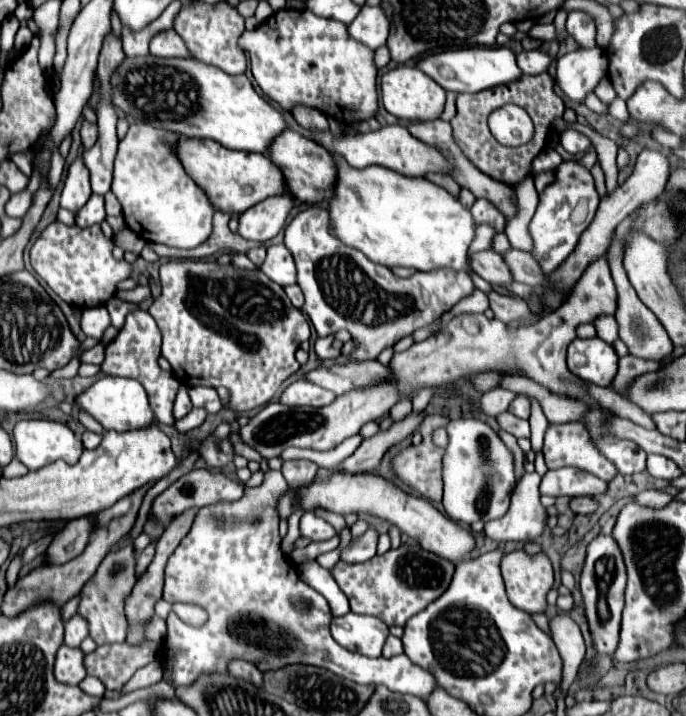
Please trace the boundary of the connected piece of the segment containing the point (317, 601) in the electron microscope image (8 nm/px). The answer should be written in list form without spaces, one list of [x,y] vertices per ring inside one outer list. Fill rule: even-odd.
[[[269,469],[265,479],[259,487],[247,487],[245,495],[233,503],[219,503],[211,507],[203,507],[191,531],[183,537],[179,547],[167,561],[165,567],[165,581],[163,581],[163,599],[167,603],[193,603],[201,605],[209,613],[209,621],[203,627],[191,627],[183,623],[173,611],[167,617],[169,635],[165,639],[163,651],[165,657],[171,657],[173,663],[173,685],[187,685],[199,677],[203,671],[227,671],[229,659],[247,659],[259,667],[259,671],[279,669],[289,663],[305,663],[333,671],[339,677],[351,679],[355,683],[371,683],[371,685],[385,685],[395,693],[409,693],[425,699],[435,689],[435,679],[429,671],[423,671],[419,665],[409,661],[405,653],[395,655],[391,659],[385,657],[365,657],[359,653],[351,653],[343,649],[329,633],[331,623],[331,609],[323,595],[311,589],[307,583],[301,581],[297,567],[289,561],[285,553],[279,551],[279,517],[275,515],[275,501],[281,493],[285,493],[287,481],[283,479],[281,471]],[[223,515],[225,525],[215,521],[215,517]],[[295,599],[305,599],[309,603],[307,611],[293,609]]]

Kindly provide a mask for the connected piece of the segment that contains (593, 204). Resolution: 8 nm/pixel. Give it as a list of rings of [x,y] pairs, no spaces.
[[[563,161],[557,169],[555,183],[539,193],[537,211],[529,223],[529,235],[533,239],[531,255],[541,265],[543,273],[555,271],[559,263],[563,263],[563,259],[575,249],[579,235],[595,217],[599,205],[599,193],[595,191],[595,183],[587,167],[579,161]]]

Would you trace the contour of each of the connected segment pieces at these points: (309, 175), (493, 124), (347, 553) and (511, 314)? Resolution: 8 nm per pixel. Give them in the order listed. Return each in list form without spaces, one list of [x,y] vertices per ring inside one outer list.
[[[287,129],[281,135],[275,135],[265,151],[265,155],[281,169],[285,183],[289,187],[289,191],[305,203],[317,203],[321,199],[331,199],[333,195],[333,187],[335,187],[335,167],[333,167],[333,159],[329,155],[329,151],[325,147],[321,147],[319,143]]]
[[[503,105],[489,115],[491,135],[505,147],[519,147],[531,141],[533,123],[527,111],[517,105]]]
[[[369,529],[359,541],[353,541],[343,549],[341,559],[347,563],[363,563],[375,557],[375,553],[377,553],[377,531]]]
[[[489,291],[489,307],[495,313],[495,319],[509,323],[529,315],[529,305],[523,305],[523,299],[517,295],[501,295],[497,291]]]

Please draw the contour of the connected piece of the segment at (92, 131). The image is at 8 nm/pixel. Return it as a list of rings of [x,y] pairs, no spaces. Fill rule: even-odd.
[[[85,121],[83,123],[83,127],[81,127],[81,139],[83,139],[83,147],[85,149],[89,149],[89,147],[93,147],[95,143],[97,143],[97,127],[95,125],[91,125],[89,121]]]

